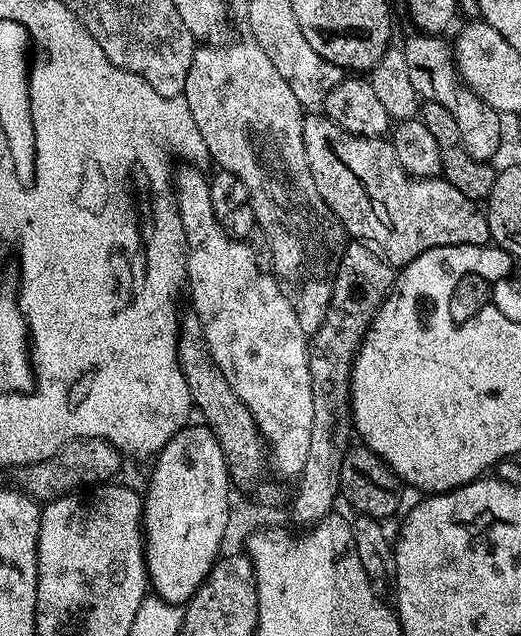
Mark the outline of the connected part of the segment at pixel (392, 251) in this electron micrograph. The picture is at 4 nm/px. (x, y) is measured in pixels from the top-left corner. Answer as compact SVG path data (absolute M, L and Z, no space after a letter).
M312 113L304 120L304 144L310 173L322 201L330 205L345 232L353 240L367 243L376 254L381 255L393 268L405 267L414 257L426 253L435 247L453 247L454 245L474 245L483 247L489 242L488 216L478 208L477 200L458 193L447 179L416 179L402 169L387 138L367 139L361 135L352 135L343 131L339 125L320 113Z

